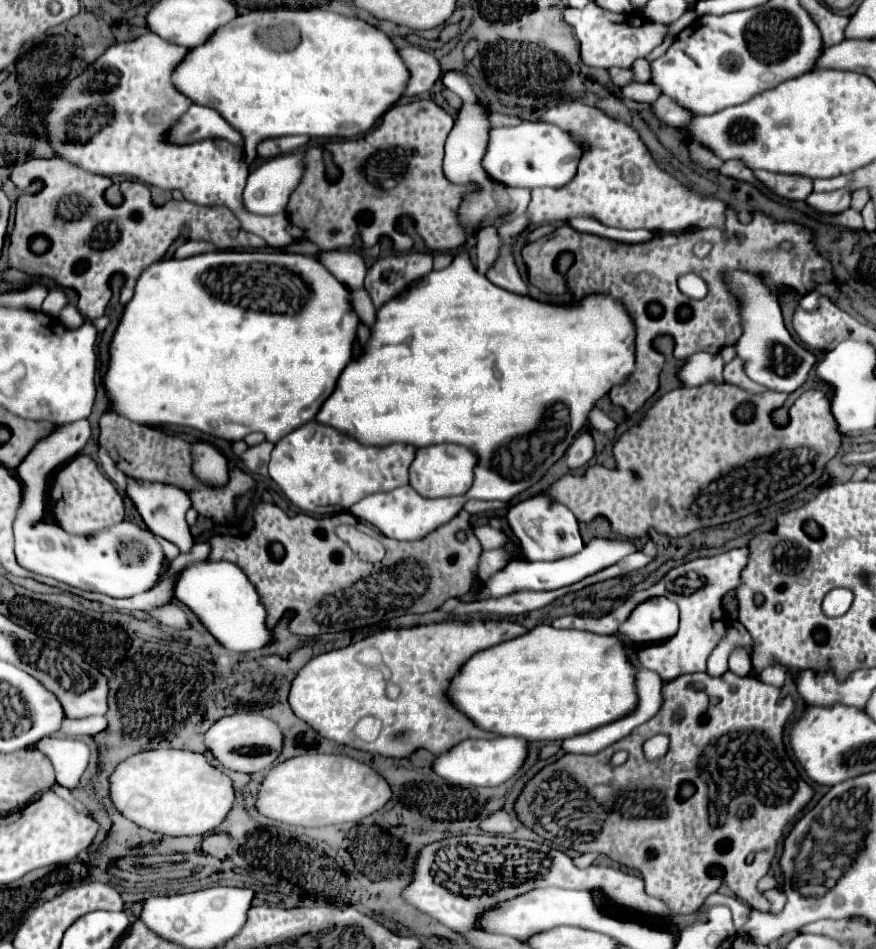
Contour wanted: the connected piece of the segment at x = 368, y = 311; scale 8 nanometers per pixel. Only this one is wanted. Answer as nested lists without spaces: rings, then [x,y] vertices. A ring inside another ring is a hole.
[[[359,288],[359,290],[349,290],[351,292],[351,306],[353,310],[357,312],[357,316],[367,324],[371,326],[373,320],[375,320],[375,308],[371,304],[371,298],[367,294],[365,288]]]

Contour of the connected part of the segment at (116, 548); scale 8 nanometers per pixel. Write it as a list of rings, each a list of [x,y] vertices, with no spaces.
[[[23,512],[23,524],[15,526],[15,556],[19,566],[23,566],[29,572],[55,578],[63,584],[87,590],[87,592],[101,592],[113,598],[129,598],[141,592],[147,592],[157,582],[159,574],[163,572],[163,550],[155,536],[149,530],[141,530],[131,522],[119,522],[119,526],[111,526],[109,530],[91,534],[91,536],[75,536],[67,534],[63,528],[51,524],[51,522],[35,522],[29,518],[27,512]]]

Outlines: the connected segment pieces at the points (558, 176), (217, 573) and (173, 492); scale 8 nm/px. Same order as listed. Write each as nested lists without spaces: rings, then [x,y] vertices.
[[[523,122],[519,126],[509,128],[493,128],[489,132],[487,152],[481,160],[483,170],[499,184],[513,188],[539,188],[565,186],[573,174],[577,172],[577,162],[581,158],[581,148],[573,142],[573,138],[565,136],[563,130],[549,124]]]
[[[195,562],[187,566],[177,580],[175,598],[183,602],[207,628],[207,632],[229,652],[259,650],[271,640],[271,630],[265,626],[265,608],[255,587],[243,570],[229,562]]]
[[[127,478],[125,494],[131,498],[131,502],[135,504],[137,512],[143,518],[143,522],[147,524],[147,528],[153,534],[177,544],[181,552],[189,552],[191,550],[193,536],[191,536],[189,526],[185,522],[185,512],[191,508],[192,503],[189,494],[183,488],[161,482],[143,482],[143,480],[135,480],[135,478]]]

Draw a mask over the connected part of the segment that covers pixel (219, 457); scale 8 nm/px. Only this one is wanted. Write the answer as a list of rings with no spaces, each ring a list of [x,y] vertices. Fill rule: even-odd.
[[[195,442],[191,446],[192,471],[209,486],[224,486],[229,480],[229,466],[225,456],[207,442]],[[197,462],[201,466],[197,466]]]

